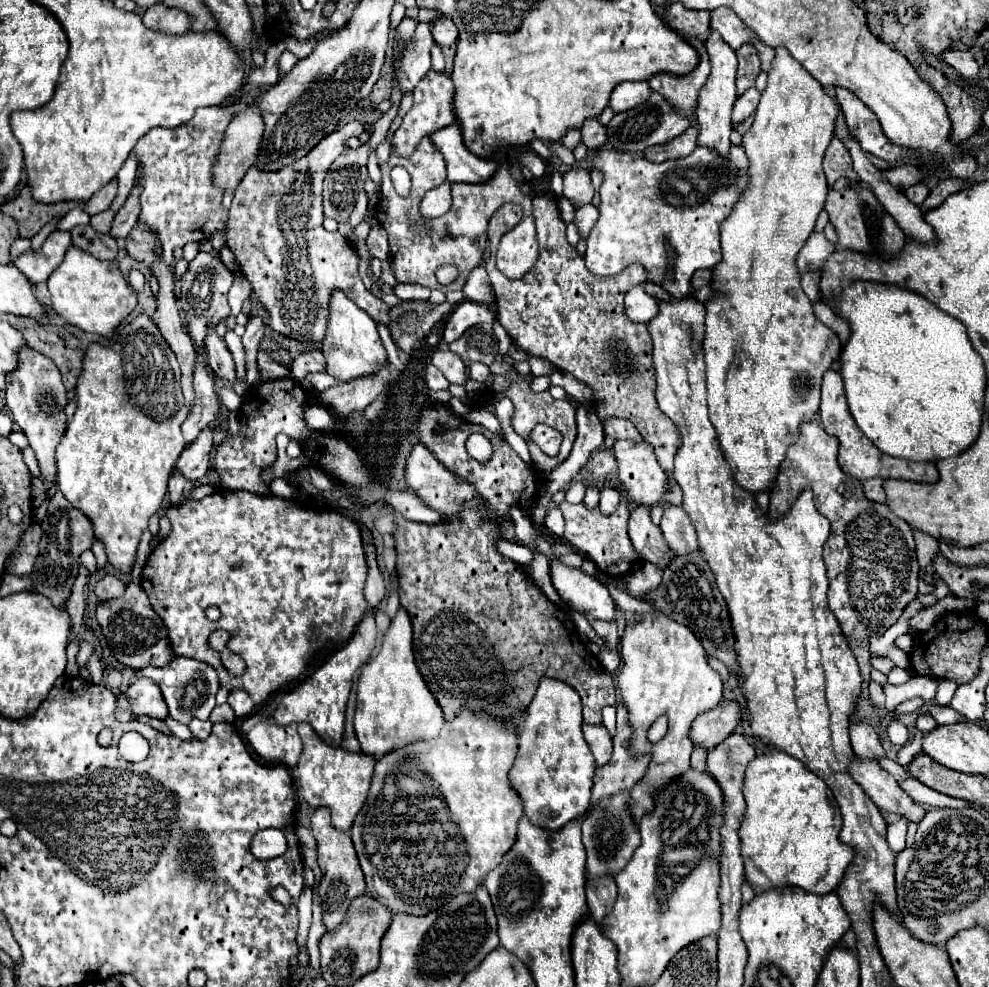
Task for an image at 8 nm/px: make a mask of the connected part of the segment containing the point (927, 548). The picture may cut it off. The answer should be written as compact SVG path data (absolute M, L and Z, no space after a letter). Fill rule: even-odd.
M912 528L912 532L914 532L914 540L916 540L916 558L918 558L918 564L920 568L926 568L932 562L934 554L938 552L938 540L932 538L932 536L922 534L916 528Z

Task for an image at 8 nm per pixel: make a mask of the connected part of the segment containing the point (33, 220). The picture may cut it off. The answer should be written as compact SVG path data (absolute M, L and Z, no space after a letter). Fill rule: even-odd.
M24 186L20 196L6 202L2 206L2 214L14 218L14 222L18 224L18 232L20 238L32 238L36 236L42 226L46 226L54 216L58 214L66 214L74 208L74 202L56 202L56 204L38 204L36 200L32 200L30 190Z

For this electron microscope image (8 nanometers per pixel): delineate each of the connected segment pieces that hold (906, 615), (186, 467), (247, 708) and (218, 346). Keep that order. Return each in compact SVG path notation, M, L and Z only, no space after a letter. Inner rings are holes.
M914 600L912 604L906 607L894 626L890 626L884 634L870 638L870 642L868 642L870 654L872 654L872 656L886 656L886 658L890 658L896 666L908 668L908 654L906 654L904 650L900 650L900 648L894 644L894 640L896 640L896 636L907 633L910 618L916 613L916 610L920 610L920 608L924 608L924 606L922 606L918 600Z
M202 430L200 438L196 438L196 442L192 442L192 446L186 446L184 452L180 454L174 474L182 474L186 480L190 482L198 482L206 476L208 472L208 458L210 458L210 450L214 446L214 438L212 438L212 430Z
M240 688L230 692L228 704L232 706L232 710L234 710L234 714L236 714L238 718L244 718L244 716L248 716L248 714L254 710L254 702L252 702L250 694L248 694L246 690L240 690Z
M208 326L206 330L206 338L204 338L204 346L206 346L206 354L208 354L208 364L210 368L222 376L224 380L234 382L236 380L236 372L234 372L234 360L232 354L226 346L226 342L216 334L214 326Z

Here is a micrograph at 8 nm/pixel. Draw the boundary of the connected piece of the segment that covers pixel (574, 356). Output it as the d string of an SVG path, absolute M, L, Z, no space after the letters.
M536 196L532 200L532 214L538 234L538 260L520 280L510 280L496 268L496 248L490 244L492 256L486 270L496 294L498 322L506 328L516 348L528 356L544 358L592 386L600 420L606 416L628 418L642 438L654 446L660 466L670 474L678 434L654 398L652 340L646 324L634 324L624 314L624 294L647 279L644 266L632 264L616 276L596 276L584 266L578 250L568 244L566 222L560 218L554 200Z

